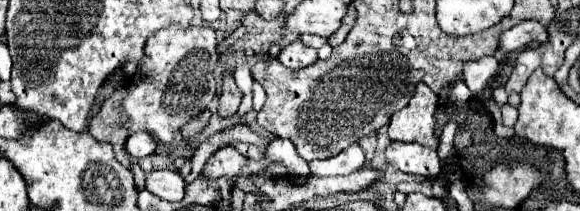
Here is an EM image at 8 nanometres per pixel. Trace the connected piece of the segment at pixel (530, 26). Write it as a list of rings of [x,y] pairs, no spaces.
[[[522,20],[520,24],[516,24],[510,30],[506,30],[506,32],[500,34],[500,42],[498,42],[498,48],[494,52],[494,58],[500,63],[510,52],[516,52],[516,50],[524,48],[532,40],[546,42],[546,38],[548,38],[546,36],[546,28],[540,22]]]

